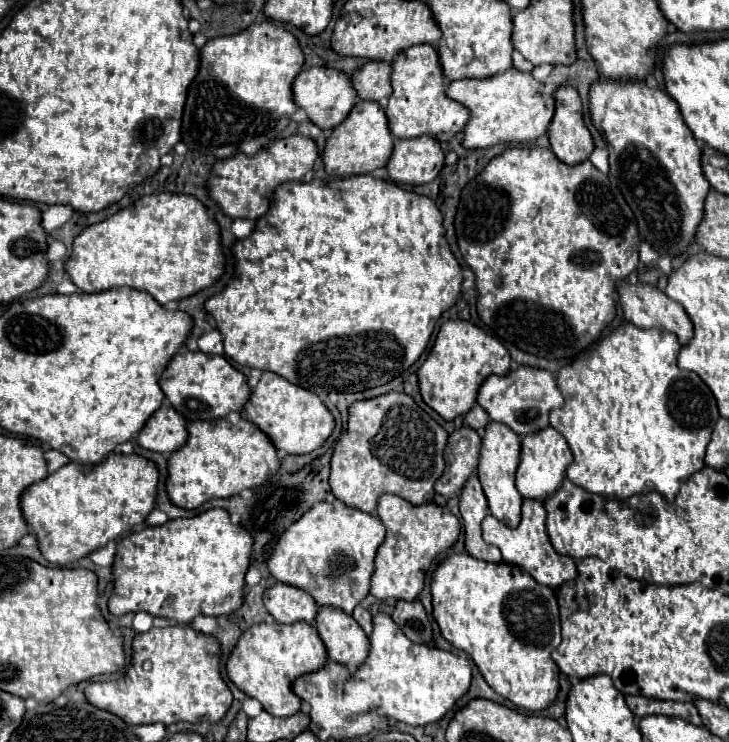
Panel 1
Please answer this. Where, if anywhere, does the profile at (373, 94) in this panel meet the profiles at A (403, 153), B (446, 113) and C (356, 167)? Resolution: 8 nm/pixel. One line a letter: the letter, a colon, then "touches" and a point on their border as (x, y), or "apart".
A: apart
B: touches (389, 84)
C: touches (371, 100)

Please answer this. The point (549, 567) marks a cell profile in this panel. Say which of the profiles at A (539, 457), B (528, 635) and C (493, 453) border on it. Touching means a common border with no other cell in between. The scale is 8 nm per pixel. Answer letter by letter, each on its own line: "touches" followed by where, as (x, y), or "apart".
A: touches (532, 499)
B: touches (529, 574)
C: touches (506, 524)

